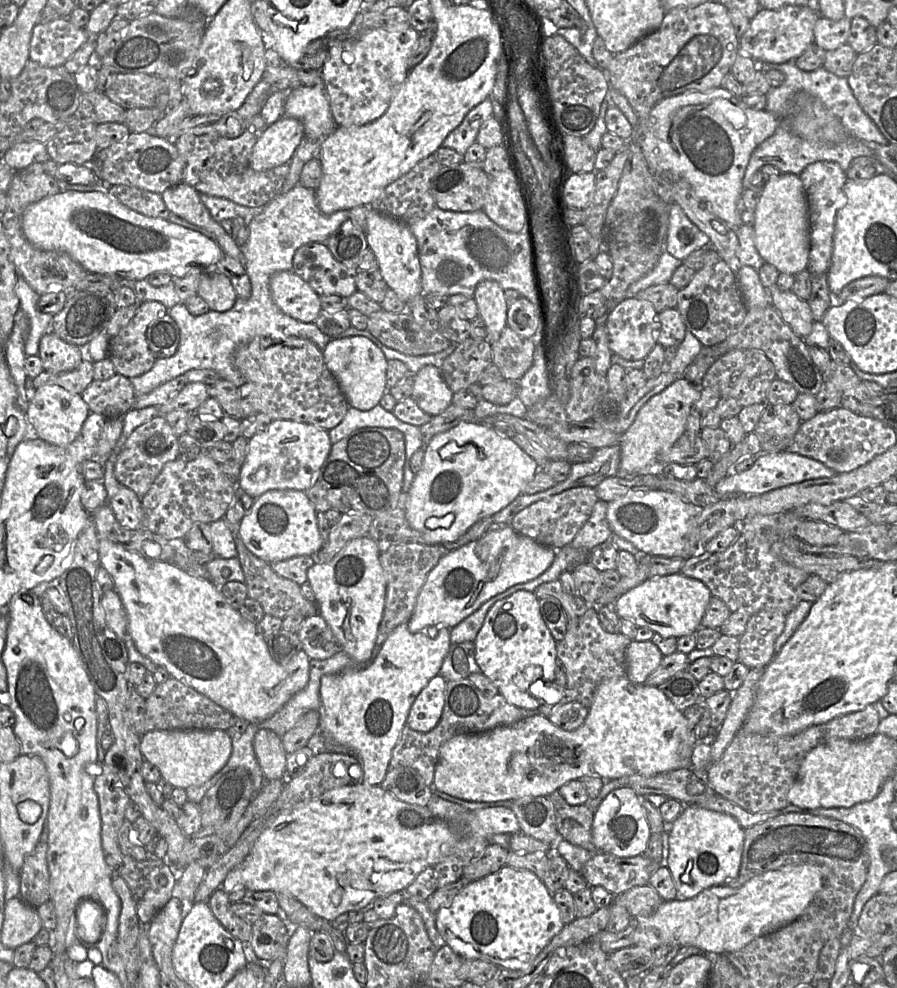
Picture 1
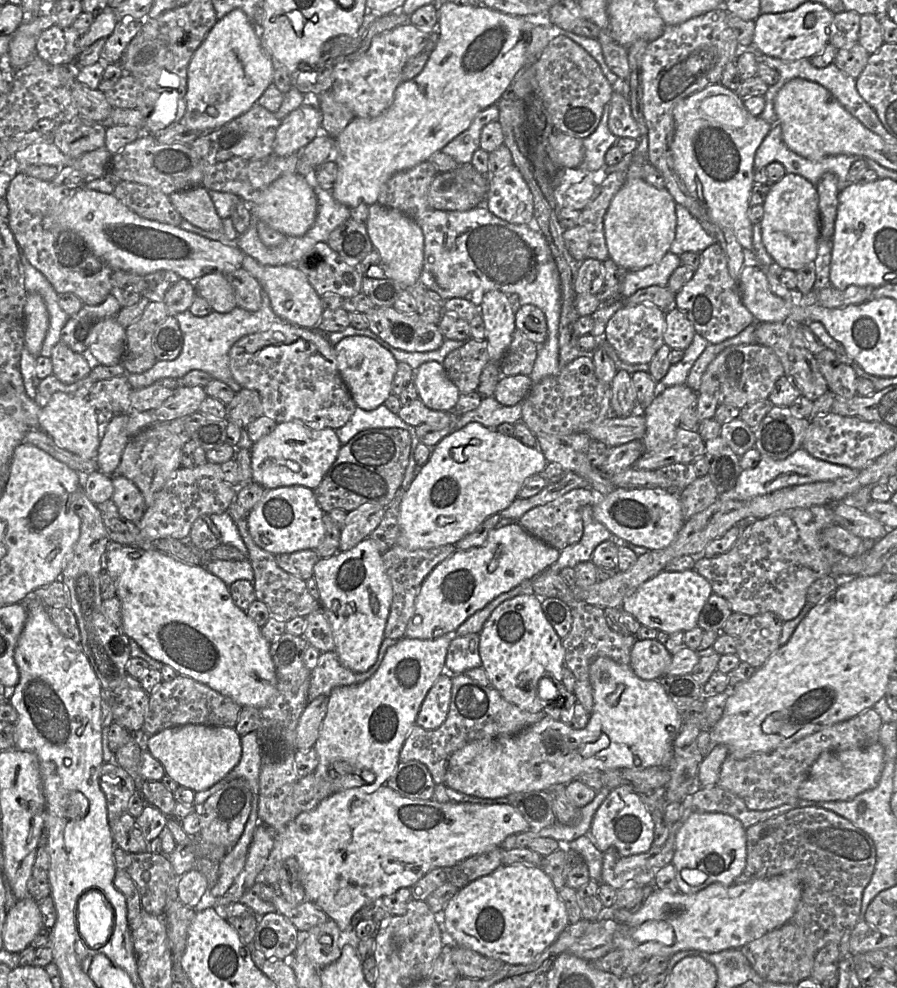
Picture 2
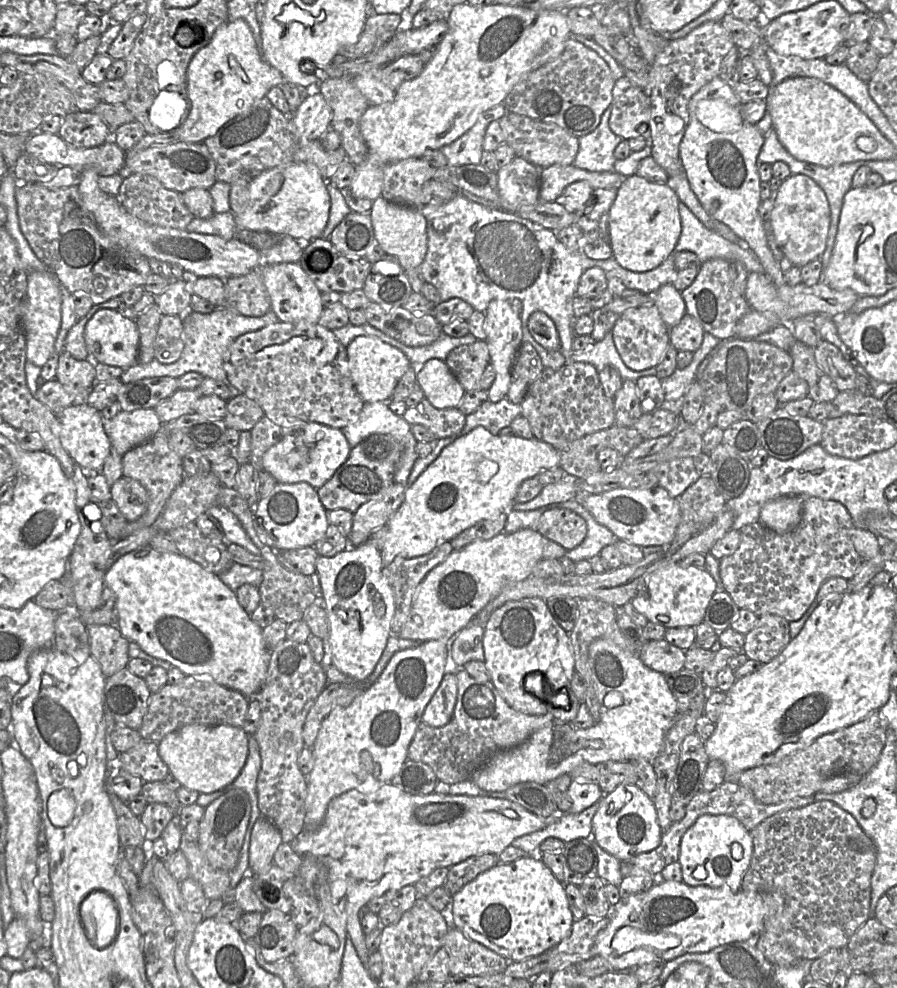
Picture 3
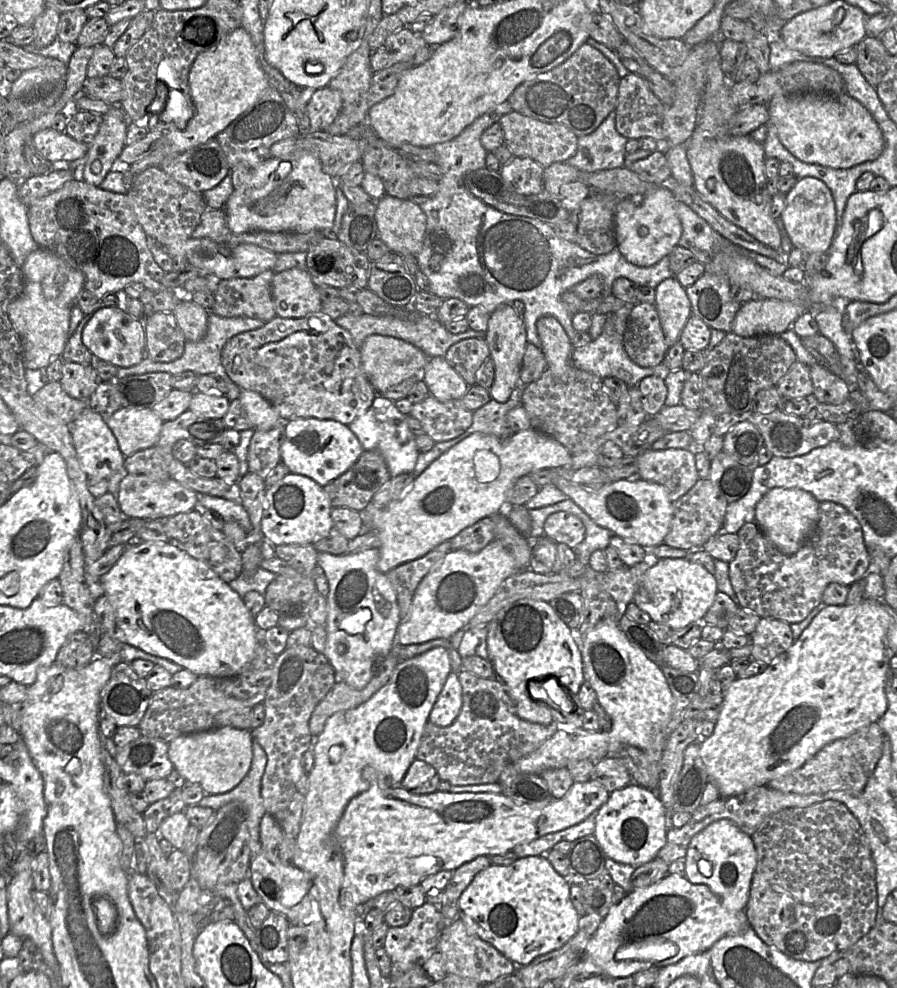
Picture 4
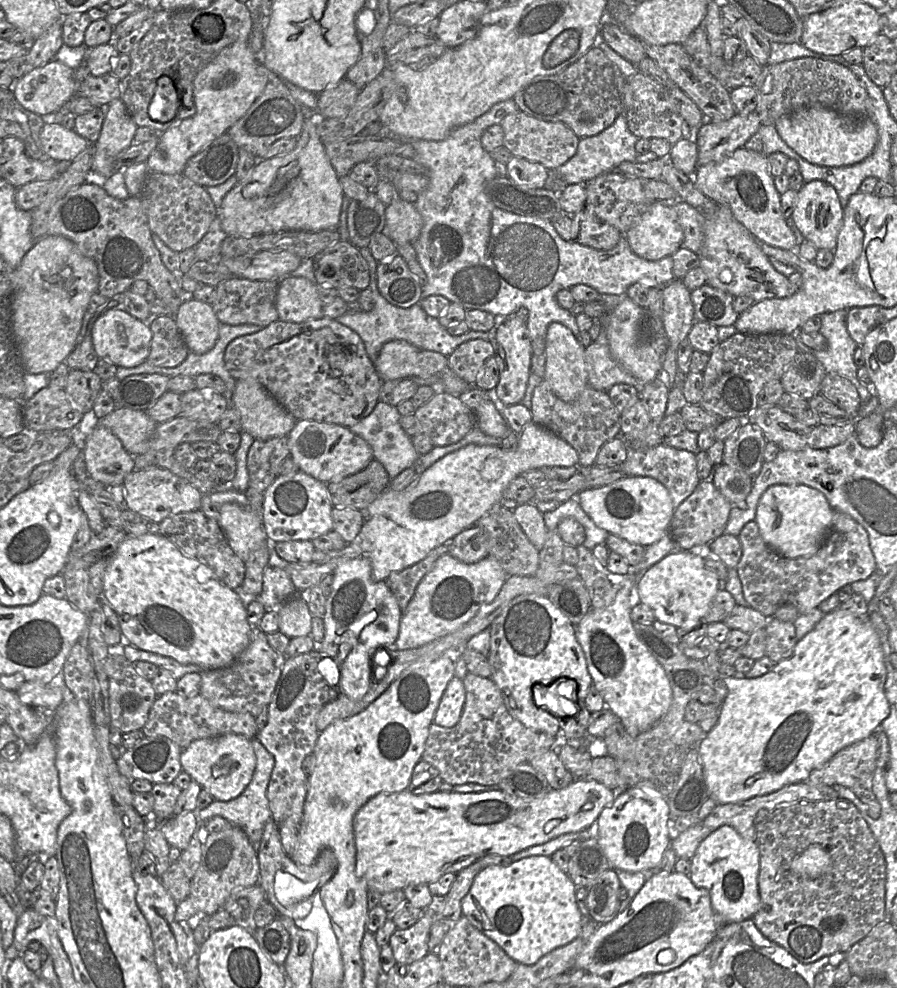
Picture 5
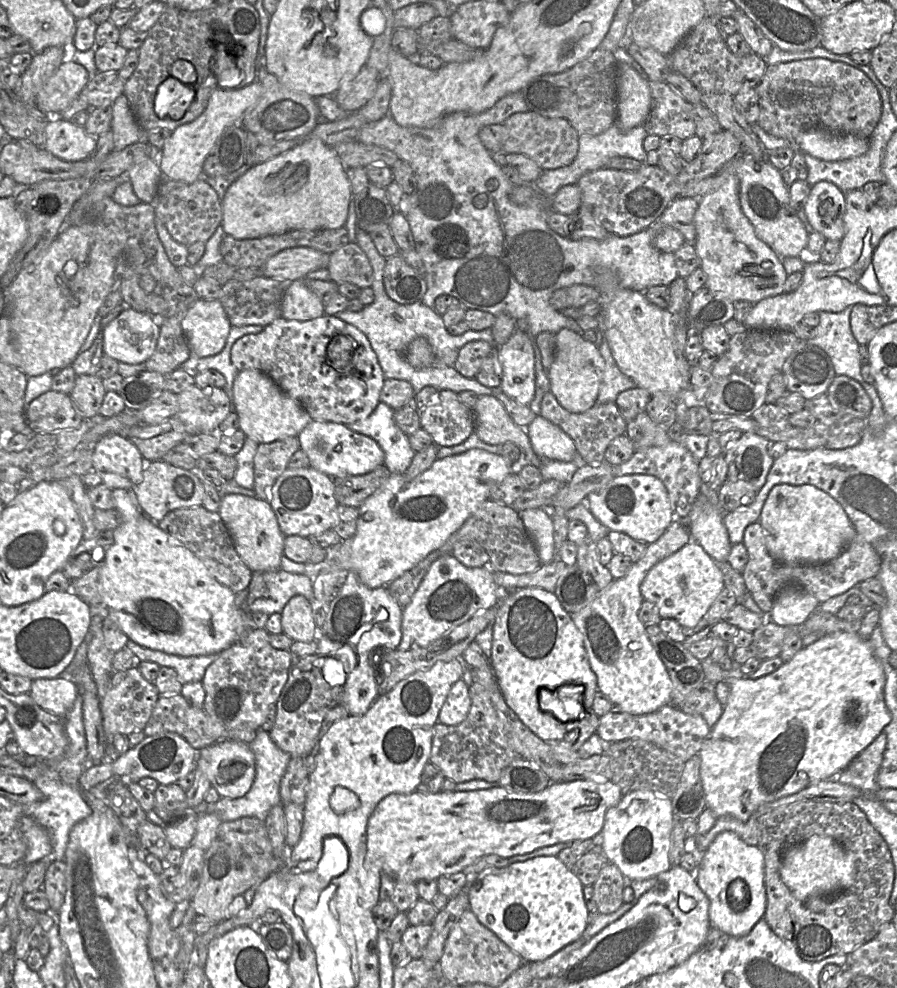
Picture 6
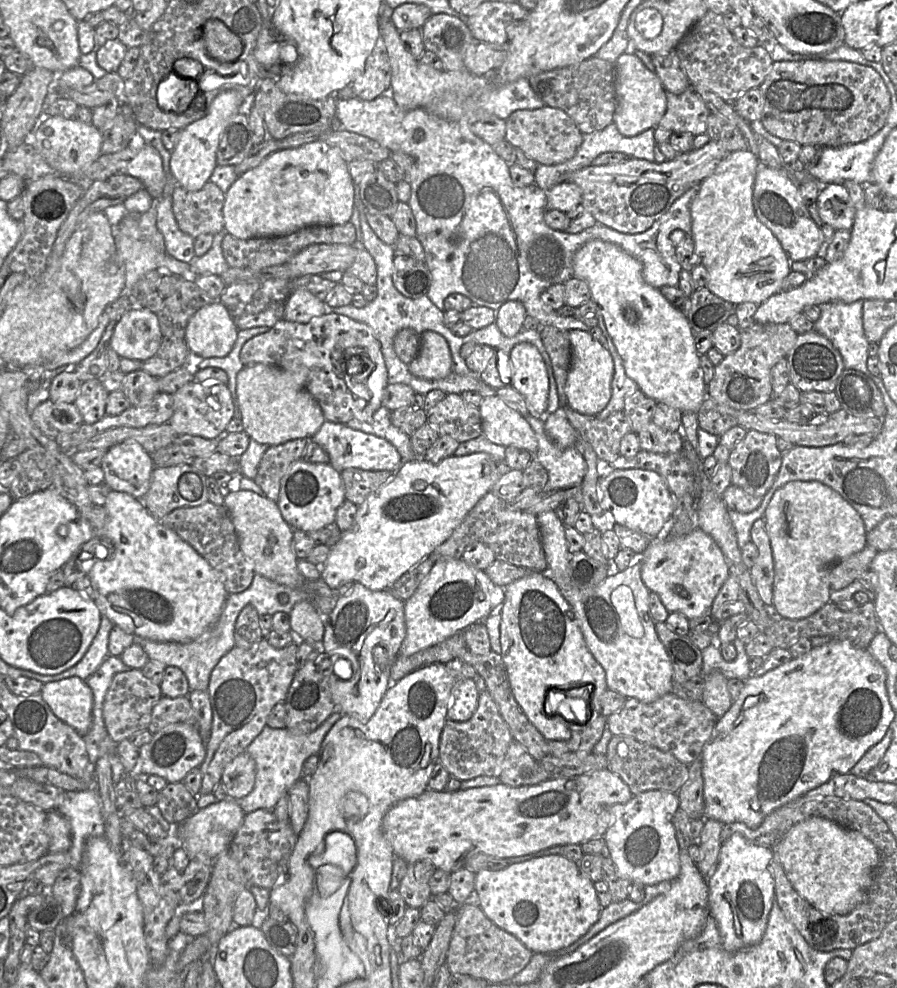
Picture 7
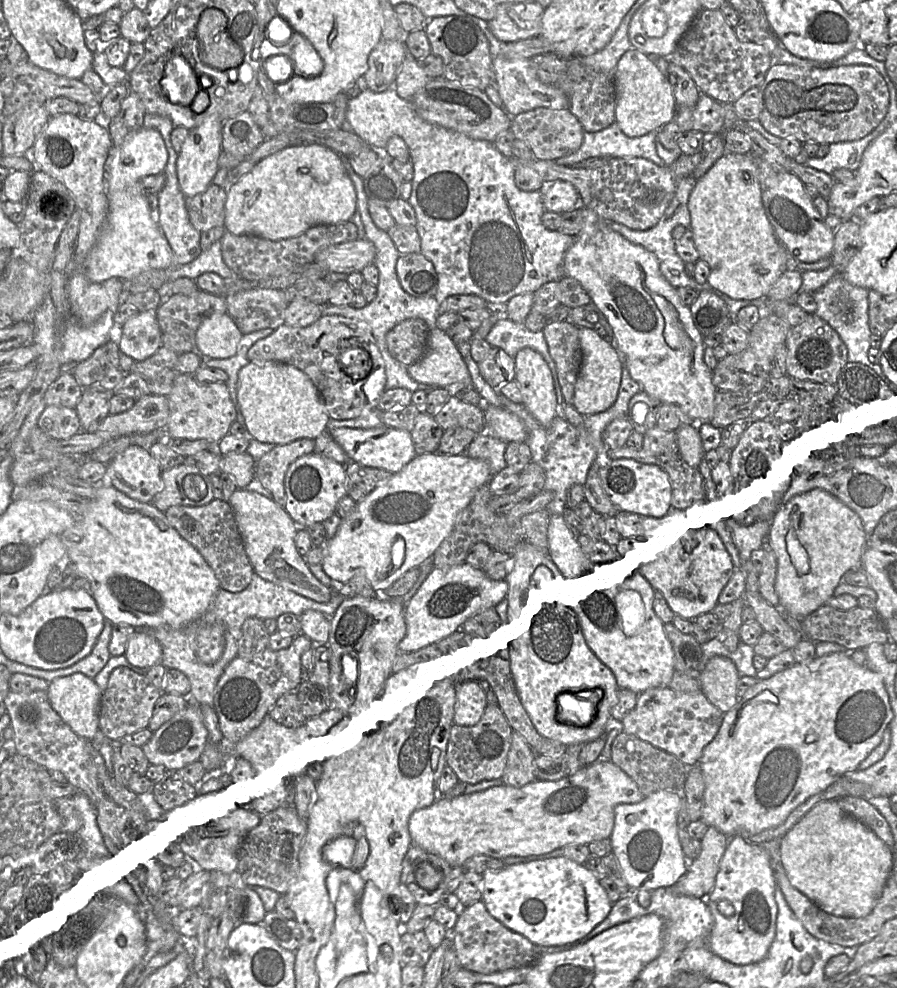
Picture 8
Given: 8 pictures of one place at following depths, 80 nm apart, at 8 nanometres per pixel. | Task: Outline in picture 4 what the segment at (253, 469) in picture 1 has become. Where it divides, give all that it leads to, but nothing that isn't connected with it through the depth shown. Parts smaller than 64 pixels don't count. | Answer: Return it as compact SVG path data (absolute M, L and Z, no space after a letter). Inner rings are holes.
M296 418L285 422L285 440L280 448L281 462L289 468L290 473L306 476L321 487L329 484L351 468L364 451L359 439L348 425L340 422L318 418Z

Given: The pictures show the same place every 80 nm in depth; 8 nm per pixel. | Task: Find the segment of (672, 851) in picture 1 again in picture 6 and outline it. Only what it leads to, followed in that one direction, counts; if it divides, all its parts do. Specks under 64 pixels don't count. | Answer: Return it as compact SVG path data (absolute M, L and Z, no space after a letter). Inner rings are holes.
M724 831L715 837L703 852L695 878L709 899L711 926L730 936L742 937L763 918L767 906L764 854L756 845L744 842L737 833Z

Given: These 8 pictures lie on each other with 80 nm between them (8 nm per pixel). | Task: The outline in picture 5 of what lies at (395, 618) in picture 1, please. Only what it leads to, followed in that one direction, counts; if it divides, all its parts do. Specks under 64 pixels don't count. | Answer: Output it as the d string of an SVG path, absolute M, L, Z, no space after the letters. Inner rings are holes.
M445 542L436 547L426 558L413 566L389 575L386 580L387 585L395 596L402 612L406 610L422 578L430 571L433 564L441 556L449 552L449 543L450 542Z

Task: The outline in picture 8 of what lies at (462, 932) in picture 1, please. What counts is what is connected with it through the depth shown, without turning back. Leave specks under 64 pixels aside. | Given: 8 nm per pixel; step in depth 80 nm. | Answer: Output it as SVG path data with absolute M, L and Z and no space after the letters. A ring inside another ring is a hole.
M564 856L513 864L501 870L488 869L481 875L481 900L488 912L537 946L565 945L585 937L613 906L592 873Z

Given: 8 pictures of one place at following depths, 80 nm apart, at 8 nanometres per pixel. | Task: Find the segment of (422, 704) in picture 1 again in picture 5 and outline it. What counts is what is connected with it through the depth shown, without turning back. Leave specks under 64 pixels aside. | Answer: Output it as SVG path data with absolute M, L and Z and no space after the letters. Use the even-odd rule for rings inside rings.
M454 676L441 698L433 722L442 727L455 726L461 718L465 699L466 691L463 681Z

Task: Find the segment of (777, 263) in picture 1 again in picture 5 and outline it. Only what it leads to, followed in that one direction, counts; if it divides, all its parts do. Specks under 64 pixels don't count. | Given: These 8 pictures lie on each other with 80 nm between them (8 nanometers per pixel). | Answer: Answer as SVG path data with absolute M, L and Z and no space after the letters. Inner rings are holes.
M812 180L804 183L797 190L796 205L791 215L791 226L795 227L804 239L812 242L817 249L834 250L842 227L843 216L844 209L835 188L825 181Z

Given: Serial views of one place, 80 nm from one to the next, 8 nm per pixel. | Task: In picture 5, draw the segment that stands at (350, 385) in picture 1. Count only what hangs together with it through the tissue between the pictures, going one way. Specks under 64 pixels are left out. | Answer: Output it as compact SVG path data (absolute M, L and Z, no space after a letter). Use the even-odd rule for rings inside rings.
M405 340L386 342L374 365L383 382L406 378L430 378L449 367L447 356L419 348Z

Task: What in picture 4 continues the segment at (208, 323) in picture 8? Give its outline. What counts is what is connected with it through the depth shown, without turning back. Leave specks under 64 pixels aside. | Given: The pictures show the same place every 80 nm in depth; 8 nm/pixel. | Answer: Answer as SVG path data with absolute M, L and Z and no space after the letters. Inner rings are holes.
M183 298L173 311L177 323L188 341L199 341L204 338L208 327L206 309L190 299Z

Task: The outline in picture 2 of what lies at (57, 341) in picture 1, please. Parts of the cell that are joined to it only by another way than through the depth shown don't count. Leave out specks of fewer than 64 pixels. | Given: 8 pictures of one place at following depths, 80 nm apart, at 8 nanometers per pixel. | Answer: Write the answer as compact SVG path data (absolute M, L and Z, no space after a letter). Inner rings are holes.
M61 341L53 347L50 359L53 375L65 384L75 383L92 371L82 354L72 351Z

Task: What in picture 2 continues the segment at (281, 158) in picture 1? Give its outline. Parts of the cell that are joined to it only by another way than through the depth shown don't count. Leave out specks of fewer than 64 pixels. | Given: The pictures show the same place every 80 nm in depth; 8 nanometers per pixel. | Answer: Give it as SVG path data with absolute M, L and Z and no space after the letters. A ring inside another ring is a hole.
M306 101L286 115L277 128L274 153L297 153L321 132L322 113L313 101Z

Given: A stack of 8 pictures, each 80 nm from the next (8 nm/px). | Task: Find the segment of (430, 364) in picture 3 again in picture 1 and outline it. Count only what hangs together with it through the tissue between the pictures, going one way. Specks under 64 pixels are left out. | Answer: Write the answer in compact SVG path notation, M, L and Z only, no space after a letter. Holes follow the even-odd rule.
M426 365L414 374L411 397L420 409L431 416L442 413L452 404L453 392L446 384L441 369Z

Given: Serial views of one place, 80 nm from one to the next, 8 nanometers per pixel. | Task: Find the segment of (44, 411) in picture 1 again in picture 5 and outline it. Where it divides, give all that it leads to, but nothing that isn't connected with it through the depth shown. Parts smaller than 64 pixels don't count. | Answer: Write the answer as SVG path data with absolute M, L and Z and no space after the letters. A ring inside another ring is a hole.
M99 424L86 426L85 446L83 448L85 470L89 477L102 482L105 486L121 485L134 471L135 460L123 446L120 439L107 427Z

